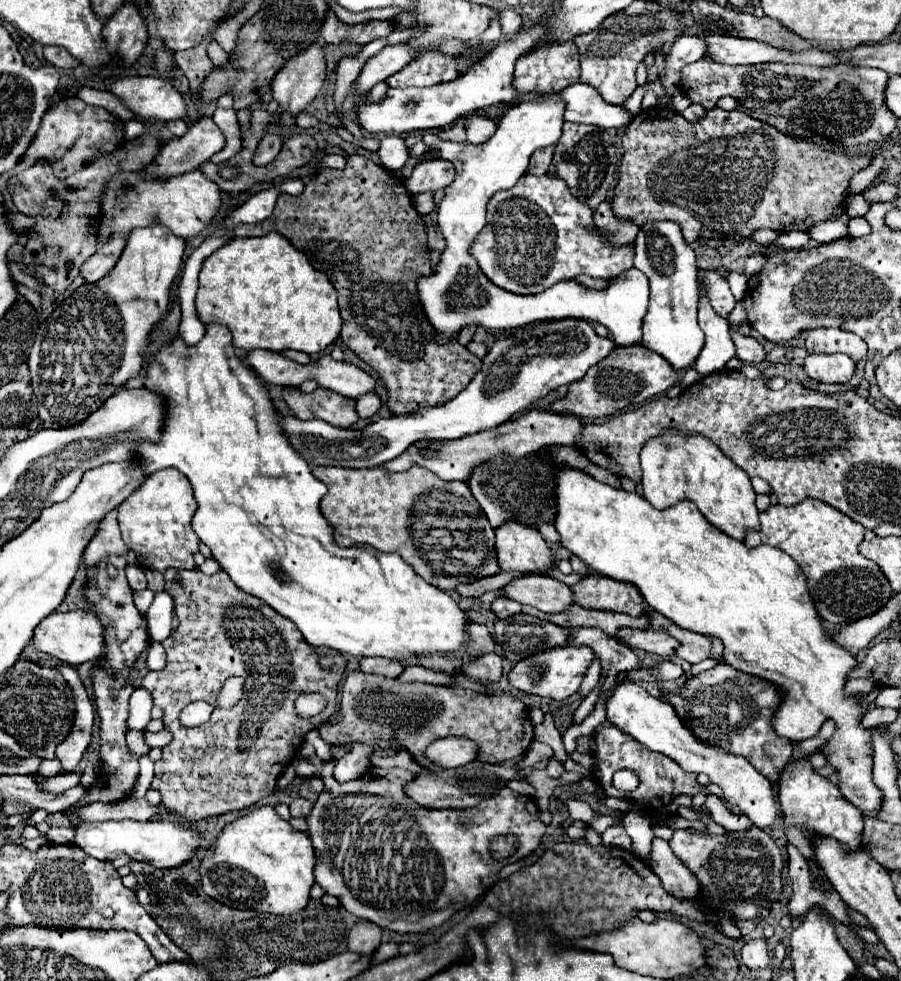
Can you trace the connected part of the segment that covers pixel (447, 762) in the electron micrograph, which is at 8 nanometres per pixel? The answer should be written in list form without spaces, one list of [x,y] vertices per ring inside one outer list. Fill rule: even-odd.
[[[445,738],[433,742],[425,750],[425,758],[439,768],[459,768],[475,760],[477,744],[465,738]]]

